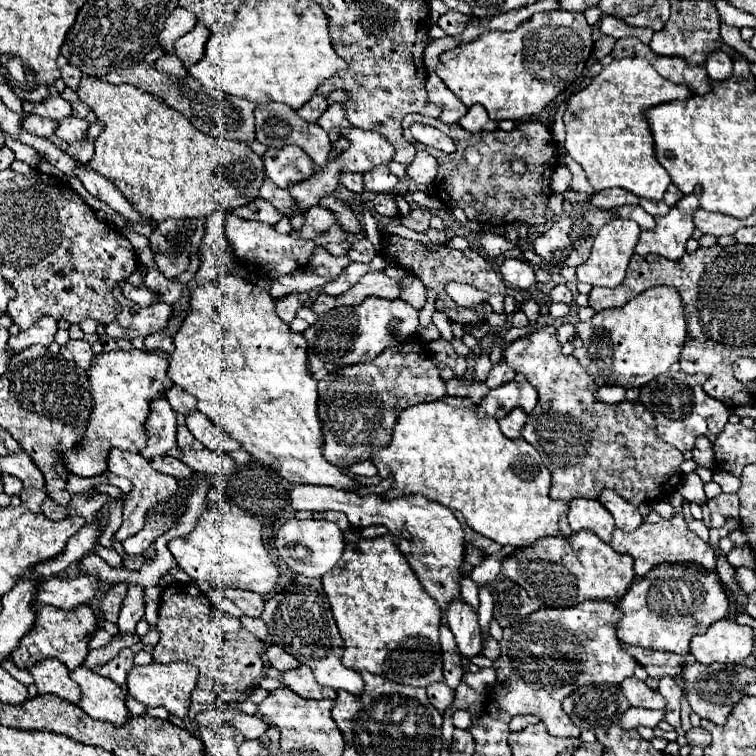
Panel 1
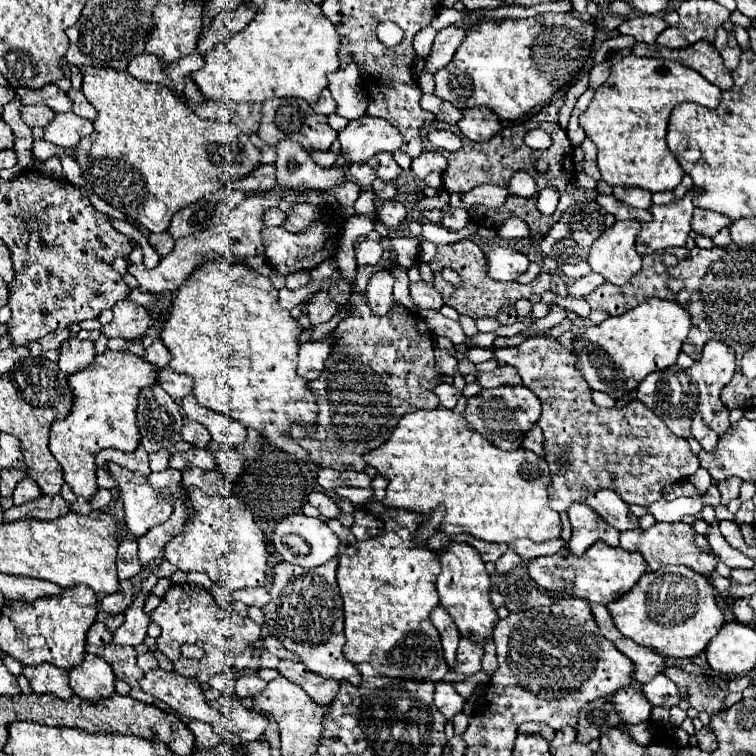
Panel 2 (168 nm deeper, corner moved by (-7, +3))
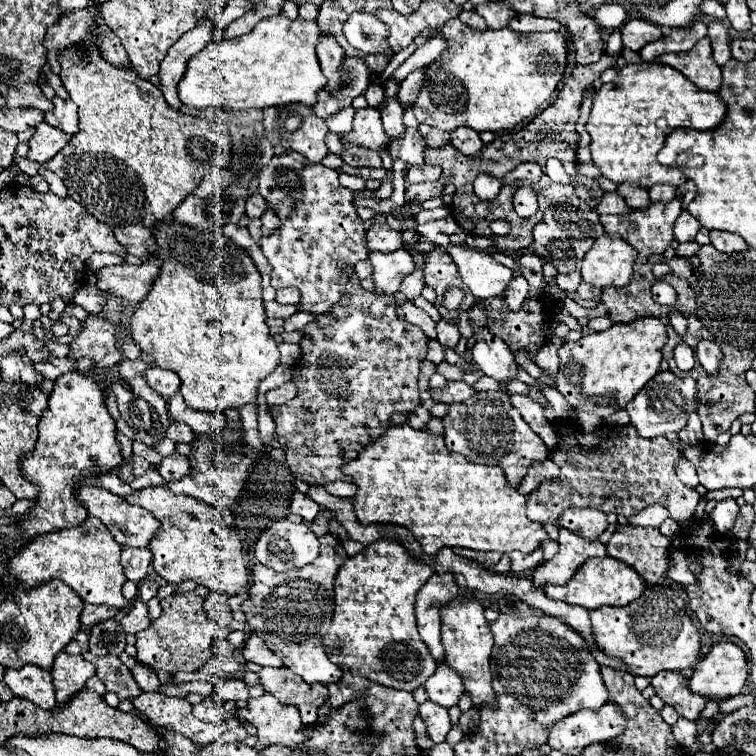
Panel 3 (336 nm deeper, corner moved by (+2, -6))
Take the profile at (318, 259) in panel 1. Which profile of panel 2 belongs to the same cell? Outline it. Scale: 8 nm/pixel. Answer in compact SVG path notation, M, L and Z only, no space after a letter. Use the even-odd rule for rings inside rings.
M363 240L363 242L359 242L359 246L355 250L357 250L355 256L357 256L359 266L379 264L381 254L383 254L383 248L381 248L381 244L377 240Z

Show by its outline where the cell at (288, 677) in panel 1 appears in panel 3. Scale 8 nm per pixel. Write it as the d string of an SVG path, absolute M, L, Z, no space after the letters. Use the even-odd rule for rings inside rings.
M262 667L258 677L264 691L272 693L280 703L292 705L300 711L304 725L316 723L318 709L328 699L326 685L322 683L308 685L306 681L298 679L298 675L294 675L294 671L290 671L288 667L280 667L280 669Z

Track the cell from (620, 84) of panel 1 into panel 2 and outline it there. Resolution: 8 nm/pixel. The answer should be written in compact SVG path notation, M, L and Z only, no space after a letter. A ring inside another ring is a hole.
M623 56L613 68L609 80L595 90L595 96L589 108L579 116L579 124L585 130L587 138L597 146L597 166L601 178L609 186L637 186L649 192L663 192L675 190L683 178L683 168L673 158L671 150L667 148L665 134L671 110L681 102L697 102L705 108L715 108L721 100L721 90L707 82L699 72L661 58L639 58L639 56Z

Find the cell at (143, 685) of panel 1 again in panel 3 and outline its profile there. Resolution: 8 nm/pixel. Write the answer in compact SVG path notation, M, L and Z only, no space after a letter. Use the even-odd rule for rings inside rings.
M156 691L138 695L132 705L146 715L156 727L164 727L168 731L176 731L186 735L196 745L210 745L220 739L224 733L224 725L214 725L200 721L192 715L192 705L182 697L168 697Z

